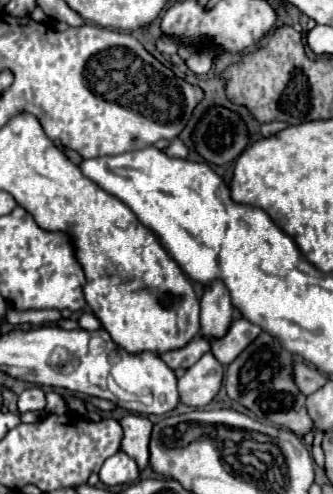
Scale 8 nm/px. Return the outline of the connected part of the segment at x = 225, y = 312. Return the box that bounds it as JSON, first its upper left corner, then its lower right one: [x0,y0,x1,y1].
[201,282,233,340]

